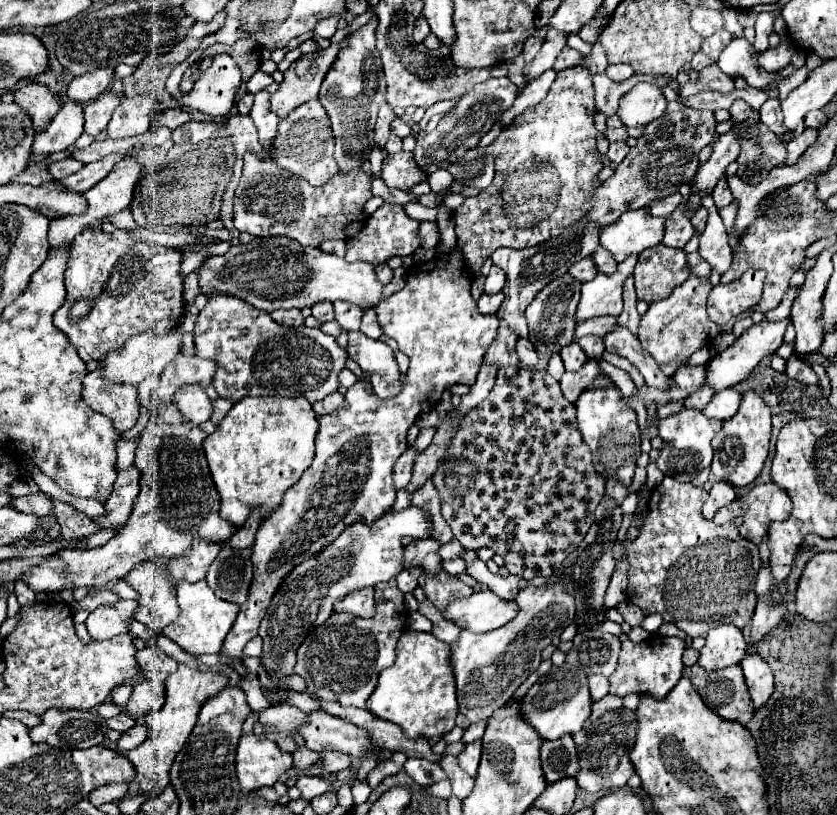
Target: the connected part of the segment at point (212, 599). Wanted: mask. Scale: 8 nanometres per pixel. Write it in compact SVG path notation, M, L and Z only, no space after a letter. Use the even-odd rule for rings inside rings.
M201 579L197 583L179 581L177 583L177 603L181 607L181 613L179 613L177 621L169 623L167 629L163 629L163 635L169 637L171 641L175 641L181 649L185 649L189 653L219 653L223 647L225 635L229 633L229 629L239 613L239 605L227 603L227 601L215 597L213 589L207 585L205 579Z

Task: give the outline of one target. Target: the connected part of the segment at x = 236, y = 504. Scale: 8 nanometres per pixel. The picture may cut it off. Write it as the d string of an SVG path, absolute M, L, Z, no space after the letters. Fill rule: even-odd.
M243 397L237 401L225 419L217 425L215 433L205 437L203 449L209 461L209 471L221 497L221 517L233 525L243 525L253 507L261 507L269 515L279 503L283 493L299 481L303 471L311 465L315 453L315 437L319 431L317 415L305 397Z

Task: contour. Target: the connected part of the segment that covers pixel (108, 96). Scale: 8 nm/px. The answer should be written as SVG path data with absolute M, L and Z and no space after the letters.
M107 89L101 93L95 101L85 105L85 131L91 135L99 135L107 127L107 121L111 119L111 113L117 105L121 105L125 99L125 93L115 93Z

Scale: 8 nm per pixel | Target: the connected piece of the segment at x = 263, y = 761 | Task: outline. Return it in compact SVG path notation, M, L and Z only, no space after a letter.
M243 733L237 745L237 781L243 793L273 785L279 775L293 763L291 755L281 751L273 741L259 741L255 733Z

